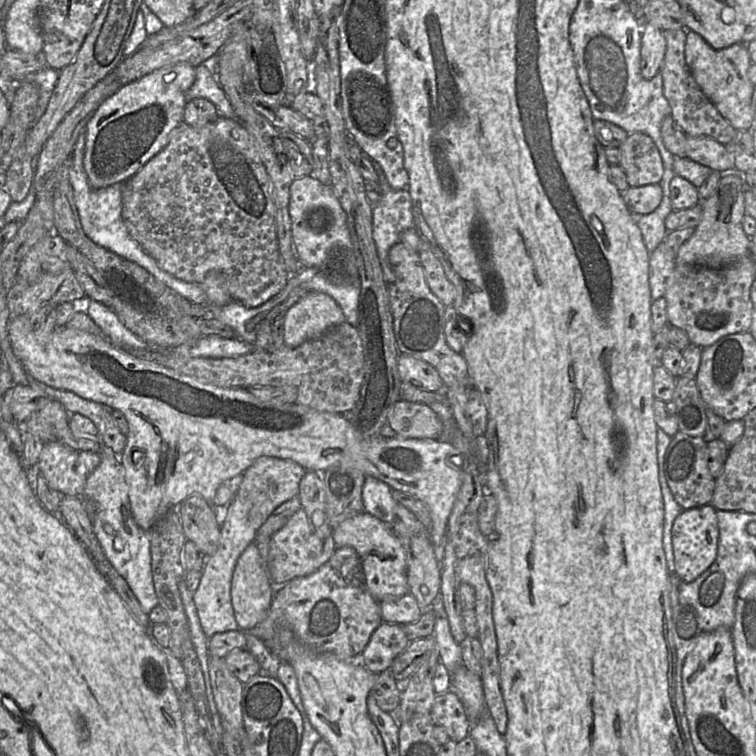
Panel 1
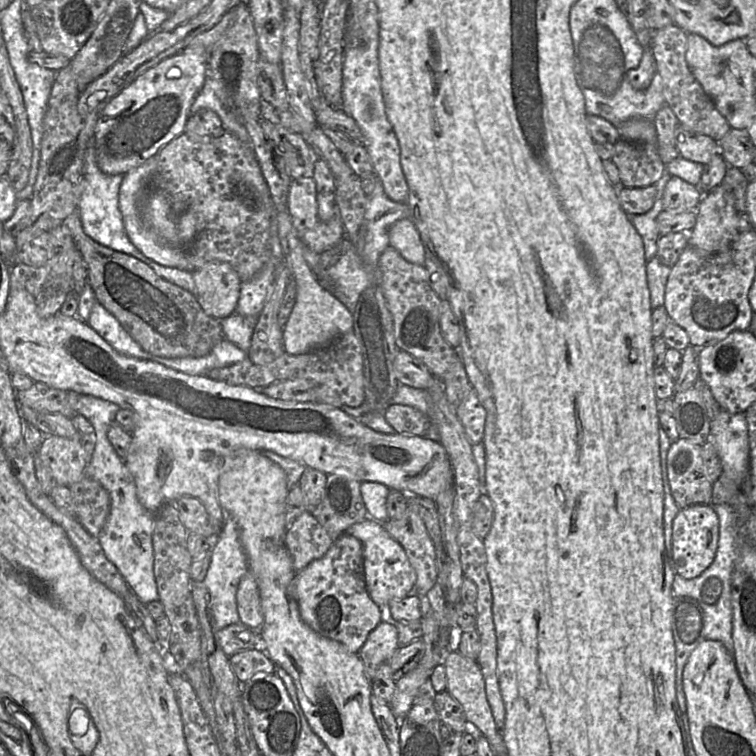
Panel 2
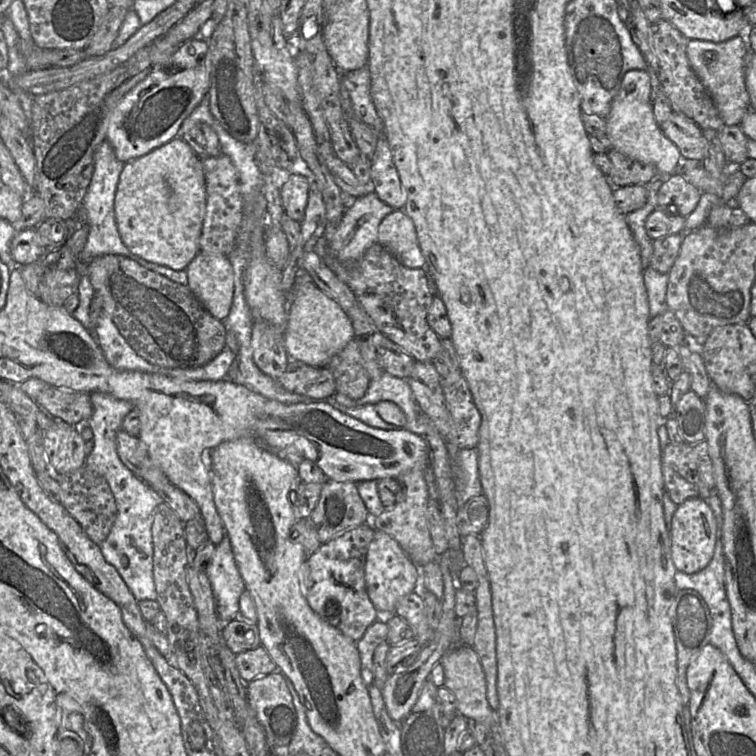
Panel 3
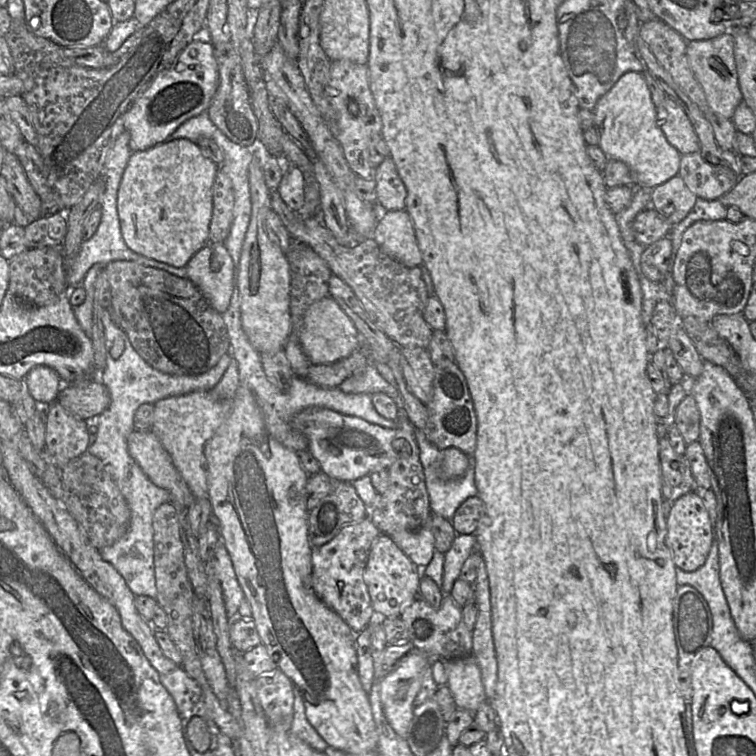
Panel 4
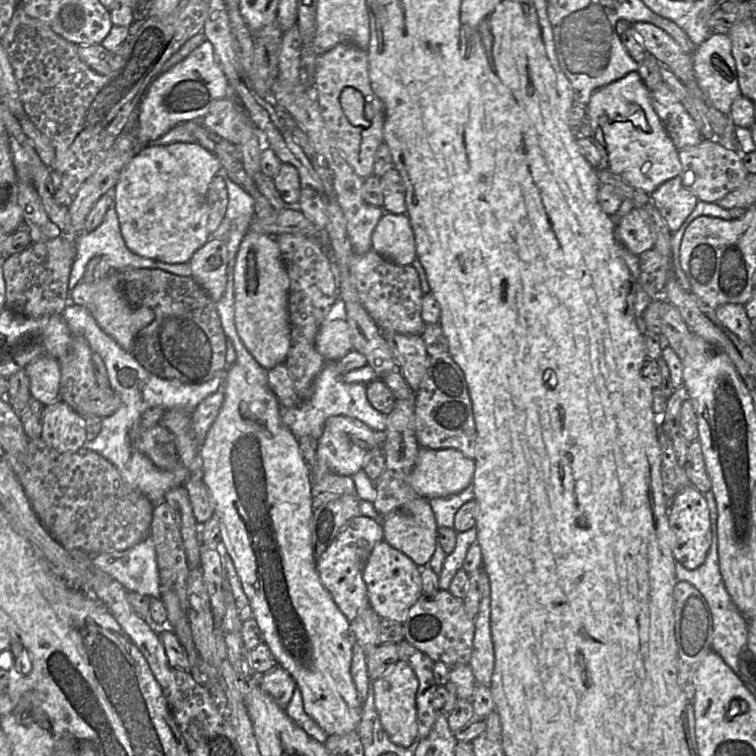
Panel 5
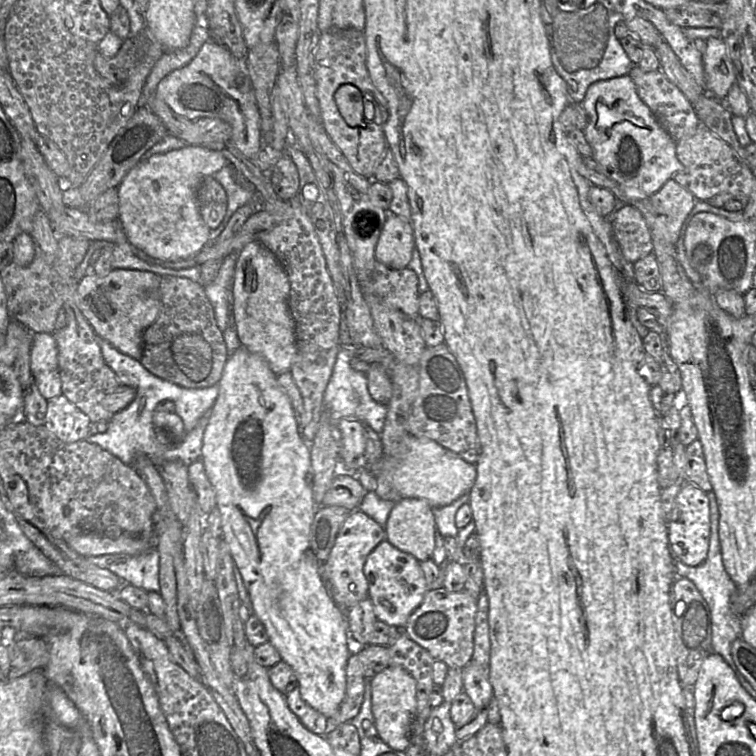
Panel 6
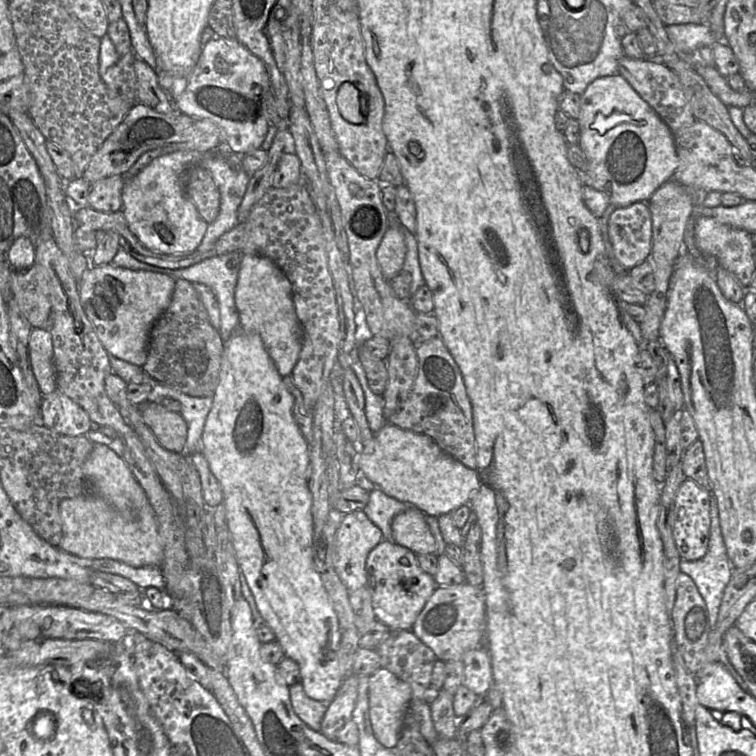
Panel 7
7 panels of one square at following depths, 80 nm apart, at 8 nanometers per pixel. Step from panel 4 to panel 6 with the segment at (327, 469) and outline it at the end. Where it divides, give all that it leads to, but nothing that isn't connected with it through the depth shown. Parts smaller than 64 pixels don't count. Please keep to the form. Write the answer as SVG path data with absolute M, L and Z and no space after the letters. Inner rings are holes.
M341 419L337 428L340 432L340 454L338 474L347 474L350 470L364 467L365 423L360 420Z

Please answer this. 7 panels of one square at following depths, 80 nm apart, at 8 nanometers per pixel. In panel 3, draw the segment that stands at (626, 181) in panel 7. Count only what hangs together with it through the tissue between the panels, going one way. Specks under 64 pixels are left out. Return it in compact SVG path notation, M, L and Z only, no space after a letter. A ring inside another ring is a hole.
M633 69L625 73L605 120L606 136L611 143L611 149L641 163L654 165L660 176L668 177L680 170L681 161L684 159L677 146L664 135L655 120L648 70Z

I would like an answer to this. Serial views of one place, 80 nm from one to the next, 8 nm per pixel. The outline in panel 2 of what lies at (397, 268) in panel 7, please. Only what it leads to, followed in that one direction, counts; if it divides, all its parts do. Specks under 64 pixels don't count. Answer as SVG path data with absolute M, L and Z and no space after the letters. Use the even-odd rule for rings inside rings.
M411 219L396 221L388 231L389 246L396 249L410 263L423 265L426 258L425 246Z

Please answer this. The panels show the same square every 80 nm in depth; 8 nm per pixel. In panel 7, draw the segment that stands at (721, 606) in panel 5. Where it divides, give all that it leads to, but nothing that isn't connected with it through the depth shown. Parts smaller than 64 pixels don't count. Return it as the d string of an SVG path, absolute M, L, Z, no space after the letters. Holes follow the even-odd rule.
M710 495L710 536L707 552L699 560L688 561L681 559L679 565L680 571L690 576L697 586L697 589L706 604L712 629L718 618L724 589L732 576L732 565L727 556L720 528L719 509L717 501L712 495Z

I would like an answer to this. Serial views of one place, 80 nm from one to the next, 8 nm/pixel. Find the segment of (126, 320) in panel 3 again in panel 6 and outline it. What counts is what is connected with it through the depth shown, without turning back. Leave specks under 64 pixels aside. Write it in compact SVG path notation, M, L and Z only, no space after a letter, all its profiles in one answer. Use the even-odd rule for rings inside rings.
M161 276L159 286L161 310L156 321L149 326L143 335L143 354L141 365L152 375L183 388L207 388L219 383L228 358L227 347L217 325L214 309L204 287L189 278Z

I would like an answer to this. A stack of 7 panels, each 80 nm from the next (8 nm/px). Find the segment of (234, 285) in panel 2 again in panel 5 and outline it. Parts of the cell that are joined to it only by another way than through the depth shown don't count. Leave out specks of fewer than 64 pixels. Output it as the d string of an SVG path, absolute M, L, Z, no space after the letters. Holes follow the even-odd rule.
M227 235L210 238L192 256L192 277L206 290L214 303L224 294L228 267Z

